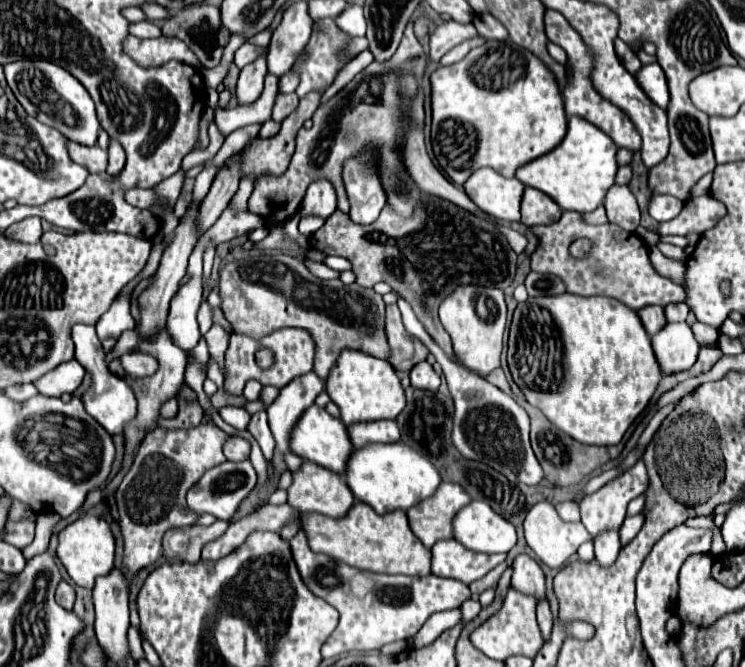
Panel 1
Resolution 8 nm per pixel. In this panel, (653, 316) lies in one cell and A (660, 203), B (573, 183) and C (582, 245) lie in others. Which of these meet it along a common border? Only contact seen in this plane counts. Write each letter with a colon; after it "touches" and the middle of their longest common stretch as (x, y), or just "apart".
A: apart
B: apart
C: apart

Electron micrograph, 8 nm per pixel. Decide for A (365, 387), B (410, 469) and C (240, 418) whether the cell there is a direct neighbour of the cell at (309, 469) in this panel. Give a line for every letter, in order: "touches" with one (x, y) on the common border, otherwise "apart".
A: apart
B: touches (349, 488)
C: apart

